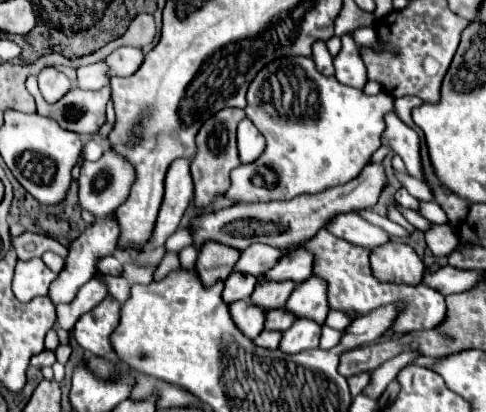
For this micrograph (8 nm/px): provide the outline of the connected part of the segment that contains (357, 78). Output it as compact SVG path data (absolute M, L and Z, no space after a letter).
M350 35L342 37L342 51L334 57L334 67L336 67L336 79L348 87L362 89L368 81L366 65L362 63L360 51L356 49Z

